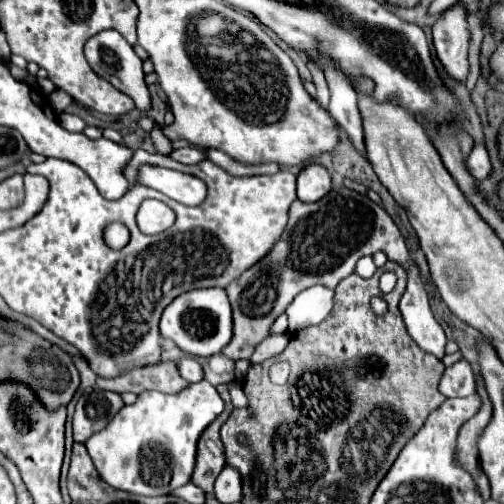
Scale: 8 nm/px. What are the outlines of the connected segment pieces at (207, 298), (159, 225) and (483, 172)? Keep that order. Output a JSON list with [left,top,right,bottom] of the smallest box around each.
[[160,289,232,357],[136,199,174,235],[464,143,490,179]]

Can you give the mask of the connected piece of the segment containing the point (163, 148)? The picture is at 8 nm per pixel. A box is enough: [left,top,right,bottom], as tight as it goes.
[150,123,172,156]

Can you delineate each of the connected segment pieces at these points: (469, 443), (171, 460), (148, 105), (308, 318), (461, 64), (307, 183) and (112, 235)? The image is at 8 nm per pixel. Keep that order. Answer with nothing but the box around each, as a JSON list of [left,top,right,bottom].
[[458,373,492,499],[84,379,224,495],[84,31,152,113],[284,285,334,333],[432,5,470,83],[298,163,332,203],[104,222,130,249]]

